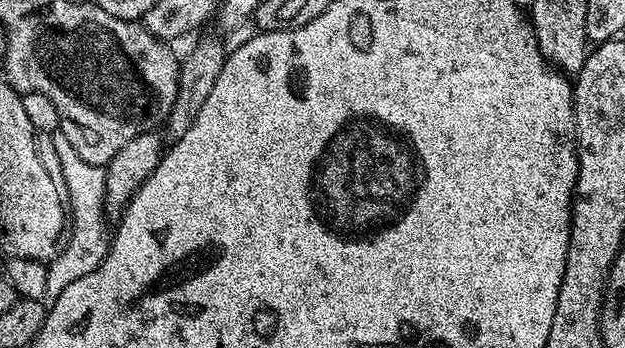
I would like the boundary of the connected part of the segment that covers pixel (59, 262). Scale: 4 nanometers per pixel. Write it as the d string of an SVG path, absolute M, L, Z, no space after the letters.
M55 130L54 133L49 136L49 142L51 142L51 148L55 154L56 160L61 164L61 176L64 182L62 182L62 185L65 189L70 218L69 237L66 239L59 254L57 254L47 266L46 288L43 302L45 306L50 308L53 303L57 302L58 296L61 296L62 292L65 292L65 288L67 288L69 284L73 284L74 281L81 279L82 276L87 276L98 268L100 263L103 262L105 255L107 255L107 250L110 246L110 239L109 230L106 230L105 228L107 220L104 215L106 169L99 165L89 164L87 160L82 160L81 156L74 151L73 144L70 144L69 140L66 139L63 130Z

